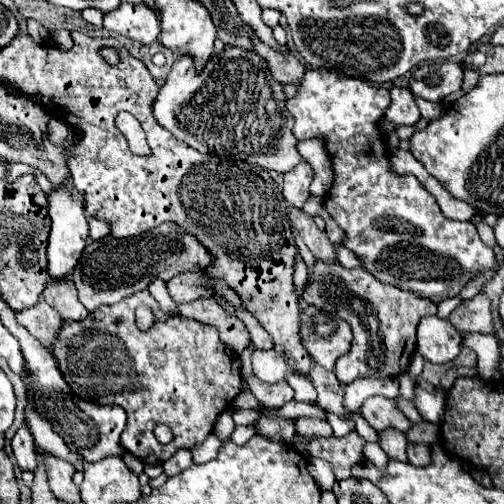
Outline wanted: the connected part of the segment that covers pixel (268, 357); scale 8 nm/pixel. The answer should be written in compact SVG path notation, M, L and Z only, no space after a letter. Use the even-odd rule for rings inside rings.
M255 350L253 352L253 372L259 380L267 384L277 384L285 380L285 358L275 350Z

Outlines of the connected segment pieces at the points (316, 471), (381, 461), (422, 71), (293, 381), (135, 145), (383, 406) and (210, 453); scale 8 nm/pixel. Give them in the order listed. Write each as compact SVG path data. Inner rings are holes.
M311 458L309 460L309 472L323 492L331 490L335 478L333 478L333 470L331 470L329 462L325 462L321 458Z
M367 442L365 450L369 450L369 452L365 452L367 458L369 458L379 470L385 470L385 466L389 464L389 458L387 458L385 452L381 450L381 446L379 446L379 444L371 444L371 442Z
M425 62L413 70L409 88L413 96L429 102L441 102L445 96L461 88L463 72L455 62Z
M289 372L286 376L286 381L289 382L289 386L295 390L295 400L311 402L311 400L317 398L315 388L311 386L311 382L309 382L307 376L301 376L301 374Z
M120 112L116 118L116 126L126 138L132 152L138 155L150 154L151 150L147 144L146 134L131 113Z
M373 396L369 400L365 400L365 404L361 406L361 416L377 430L387 430L387 428L397 428L403 434L407 434L407 430L411 428L411 422L405 418L405 414L399 410L395 400L383 398L383 396Z
M214 433L209 434L202 443L195 444L191 448L193 462L195 464L204 464L212 460L217 456L221 445L221 440Z

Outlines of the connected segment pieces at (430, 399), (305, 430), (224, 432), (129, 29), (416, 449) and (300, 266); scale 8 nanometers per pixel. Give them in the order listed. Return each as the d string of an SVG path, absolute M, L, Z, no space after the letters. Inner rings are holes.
M419 386L415 388L415 408L427 422L441 422L445 414L445 394L425 392Z
M295 418L295 430L303 436L311 436L311 438L317 438L317 436L331 436L333 430L331 426L325 422L325 420L317 420L317 418Z
M225 410L219 418L217 418L217 424L215 424L215 434L225 442L227 438L229 438L229 434L233 432L233 428L235 428L235 422L233 422L233 418L231 418L231 414Z
M119 4L113 12L103 14L103 28L113 34L151 44L159 36L159 20L145 4Z
M409 444L409 448L407 448L407 456L409 456L409 462L415 464L415 466L429 464L429 460L431 460L429 446L425 446L425 444Z
M297 256L297 262L295 262L295 288L297 288L299 296L303 296L303 292L305 292L307 278L309 278L309 274L307 274L307 268L305 268L305 264L301 262L301 258Z

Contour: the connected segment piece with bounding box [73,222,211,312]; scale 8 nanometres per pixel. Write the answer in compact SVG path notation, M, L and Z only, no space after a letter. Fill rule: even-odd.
M165 222L155 230L149 230L135 238L113 238L105 236L103 240L91 242L73 270L73 284L79 290L79 300L87 312L95 312L101 304L115 304L121 298L145 290L153 278L169 282L173 276L187 270L203 270L209 264L211 256L205 252L197 240L179 230L174 222ZM105 266L105 268L103 268ZM111 266L119 266L111 268Z

